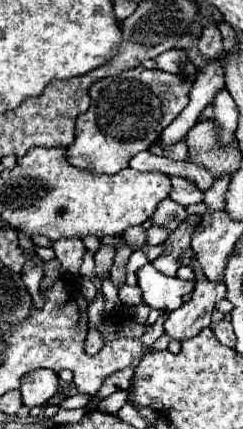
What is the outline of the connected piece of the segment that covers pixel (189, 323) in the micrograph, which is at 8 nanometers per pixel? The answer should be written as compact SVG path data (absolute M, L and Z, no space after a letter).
M195 257L191 259L191 266L197 280L196 290L192 292L190 302L186 302L178 310L170 312L168 320L164 322L164 332L168 336L172 336L172 340L192 338L202 328L210 326L210 316L212 316L214 304L226 296L225 284L210 282Z

